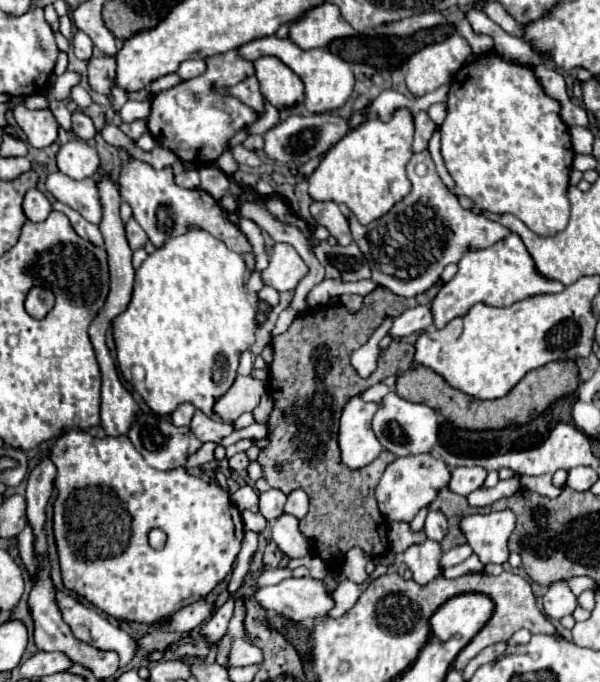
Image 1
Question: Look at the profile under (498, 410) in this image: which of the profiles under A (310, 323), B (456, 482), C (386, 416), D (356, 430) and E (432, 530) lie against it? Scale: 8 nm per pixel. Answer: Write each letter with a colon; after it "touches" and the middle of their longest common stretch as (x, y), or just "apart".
A: touches (405, 371)
B: apart
C: touches (416, 402)
D: apart
E: apart

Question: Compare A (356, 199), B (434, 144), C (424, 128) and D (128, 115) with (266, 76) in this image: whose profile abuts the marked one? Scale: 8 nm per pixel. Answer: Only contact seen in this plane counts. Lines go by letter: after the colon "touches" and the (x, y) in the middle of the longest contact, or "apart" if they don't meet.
A: apart
B: apart
C: apart
D: apart

